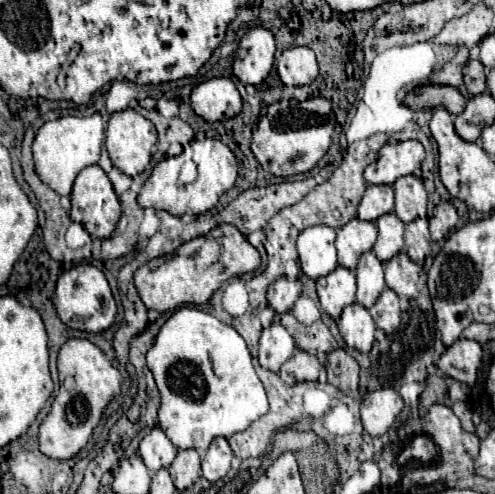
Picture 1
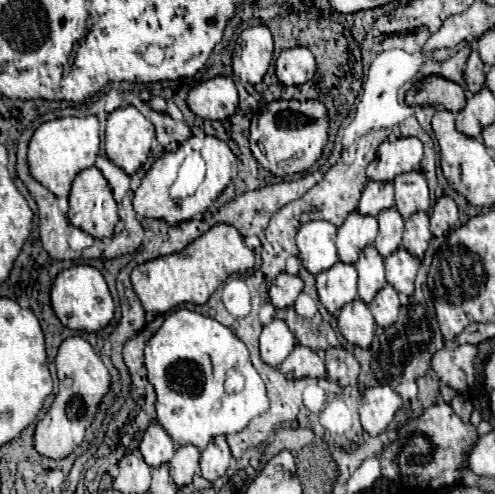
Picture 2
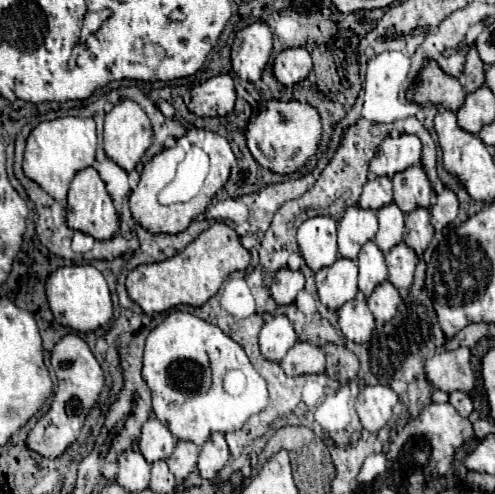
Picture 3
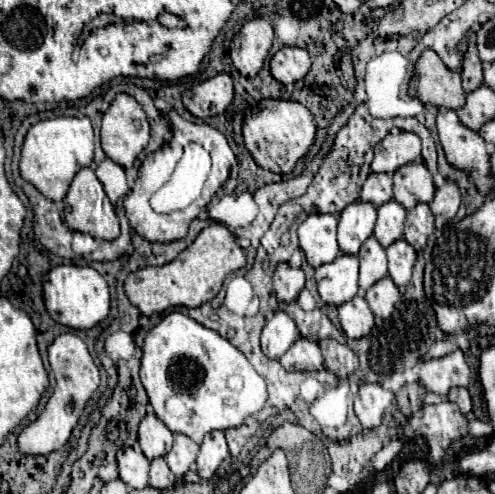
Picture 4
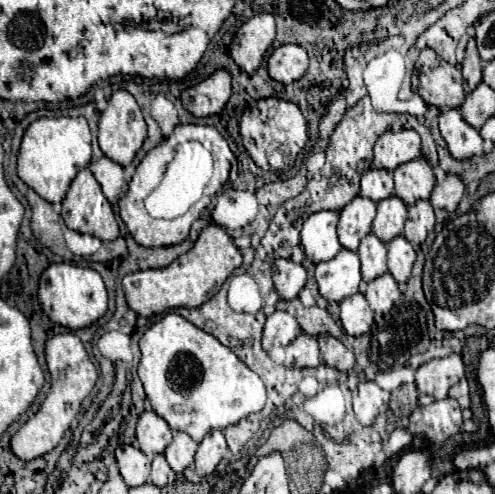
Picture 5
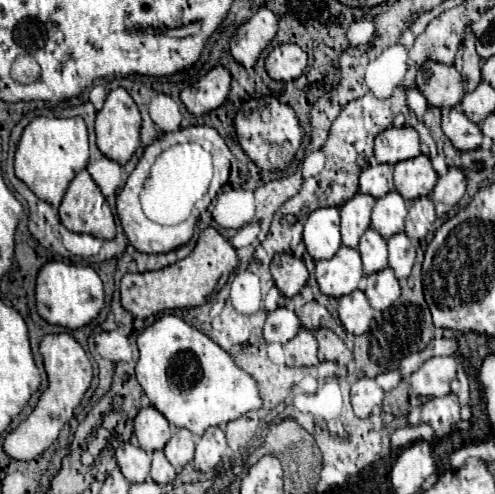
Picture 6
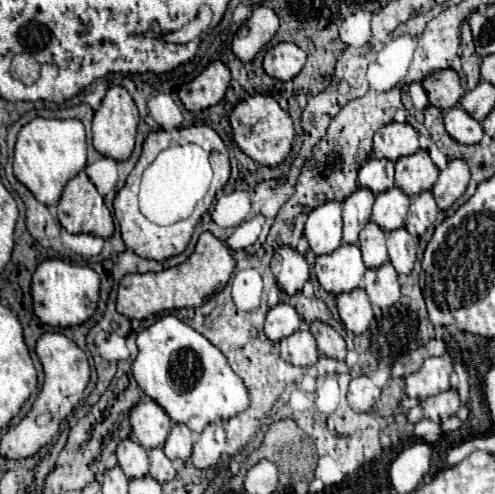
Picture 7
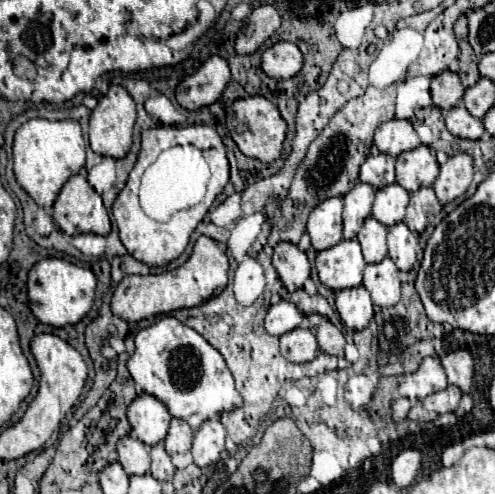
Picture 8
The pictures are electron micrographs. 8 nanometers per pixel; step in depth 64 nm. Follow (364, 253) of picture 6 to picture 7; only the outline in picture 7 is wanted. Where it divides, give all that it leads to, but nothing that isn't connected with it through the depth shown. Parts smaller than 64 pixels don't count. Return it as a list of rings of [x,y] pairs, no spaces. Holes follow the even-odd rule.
[[[368,222],[360,232],[360,250],[368,268],[378,268],[380,264],[388,262],[386,232],[378,224]]]

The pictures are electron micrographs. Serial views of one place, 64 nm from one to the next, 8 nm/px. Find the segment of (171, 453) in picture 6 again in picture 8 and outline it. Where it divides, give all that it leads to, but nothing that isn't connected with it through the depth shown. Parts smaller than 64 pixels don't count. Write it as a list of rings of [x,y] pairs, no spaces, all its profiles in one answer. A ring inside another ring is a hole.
[[[172,418],[170,422],[170,428],[168,428],[168,434],[164,438],[164,446],[166,446],[166,452],[168,454],[174,454],[174,452],[188,452],[190,450],[190,444],[192,444],[192,428],[186,420],[180,420],[180,418]]]

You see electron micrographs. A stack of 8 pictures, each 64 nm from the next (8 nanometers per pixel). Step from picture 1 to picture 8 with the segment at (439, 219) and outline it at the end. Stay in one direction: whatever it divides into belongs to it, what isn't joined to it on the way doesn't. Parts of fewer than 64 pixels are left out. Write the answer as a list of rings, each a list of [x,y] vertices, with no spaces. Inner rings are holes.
[[[456,152],[456,156],[450,156],[442,166],[436,182],[432,184],[438,200],[442,204],[448,204],[462,196],[474,176],[474,160],[466,152]]]

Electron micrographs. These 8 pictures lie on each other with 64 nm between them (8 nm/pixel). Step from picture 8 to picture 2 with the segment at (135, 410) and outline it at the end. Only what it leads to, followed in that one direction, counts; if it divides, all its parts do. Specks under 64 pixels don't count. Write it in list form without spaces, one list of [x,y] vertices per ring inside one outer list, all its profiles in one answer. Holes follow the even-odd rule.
[[[152,422],[144,432],[144,438],[140,442],[140,452],[148,466],[160,466],[174,456],[176,448],[170,434],[160,424]]]

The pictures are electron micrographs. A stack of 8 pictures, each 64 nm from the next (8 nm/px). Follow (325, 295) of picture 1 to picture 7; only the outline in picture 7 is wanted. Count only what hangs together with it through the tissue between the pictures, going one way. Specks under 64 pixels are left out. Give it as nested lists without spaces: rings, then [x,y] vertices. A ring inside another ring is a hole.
[[[342,242],[334,252],[318,256],[314,270],[326,292],[342,294],[360,286],[366,266],[360,248],[356,244]]]

